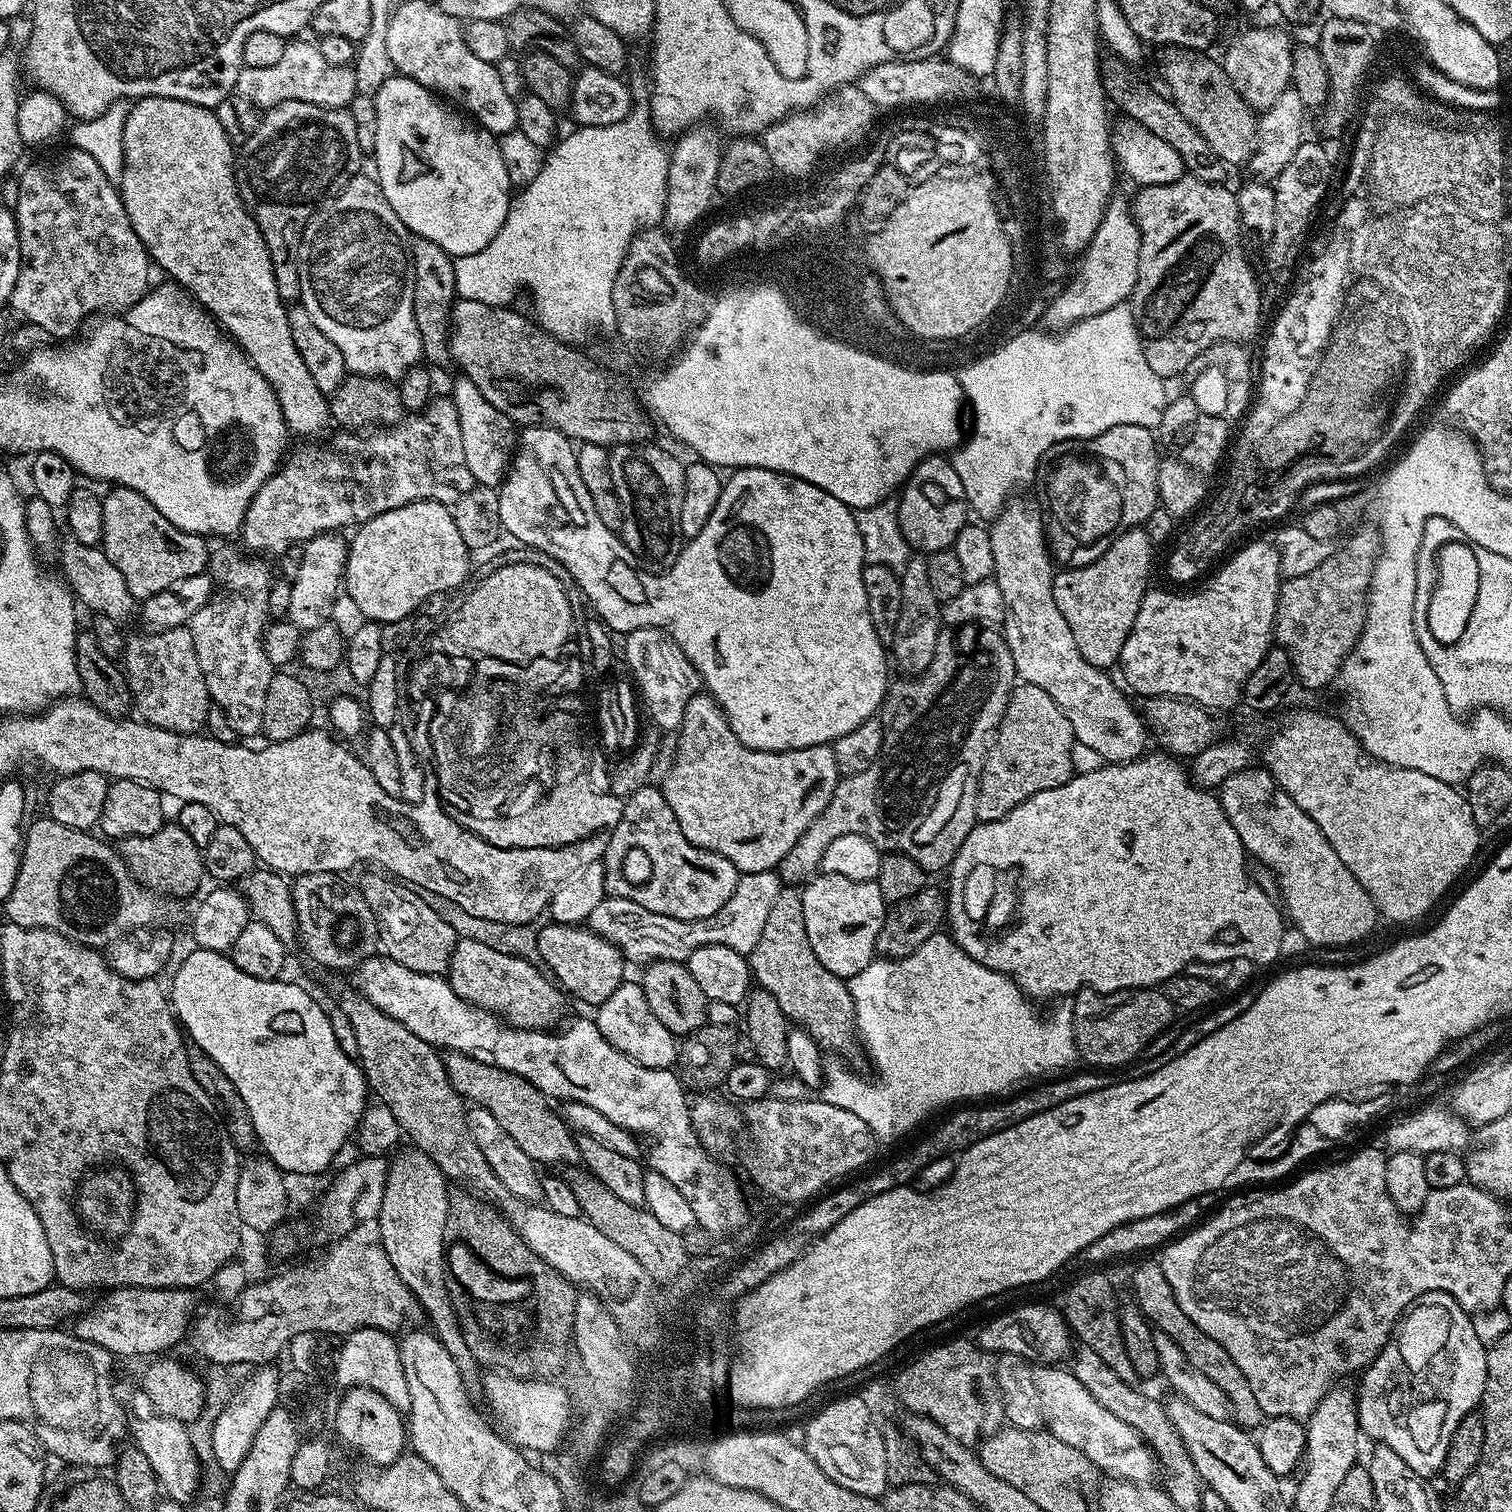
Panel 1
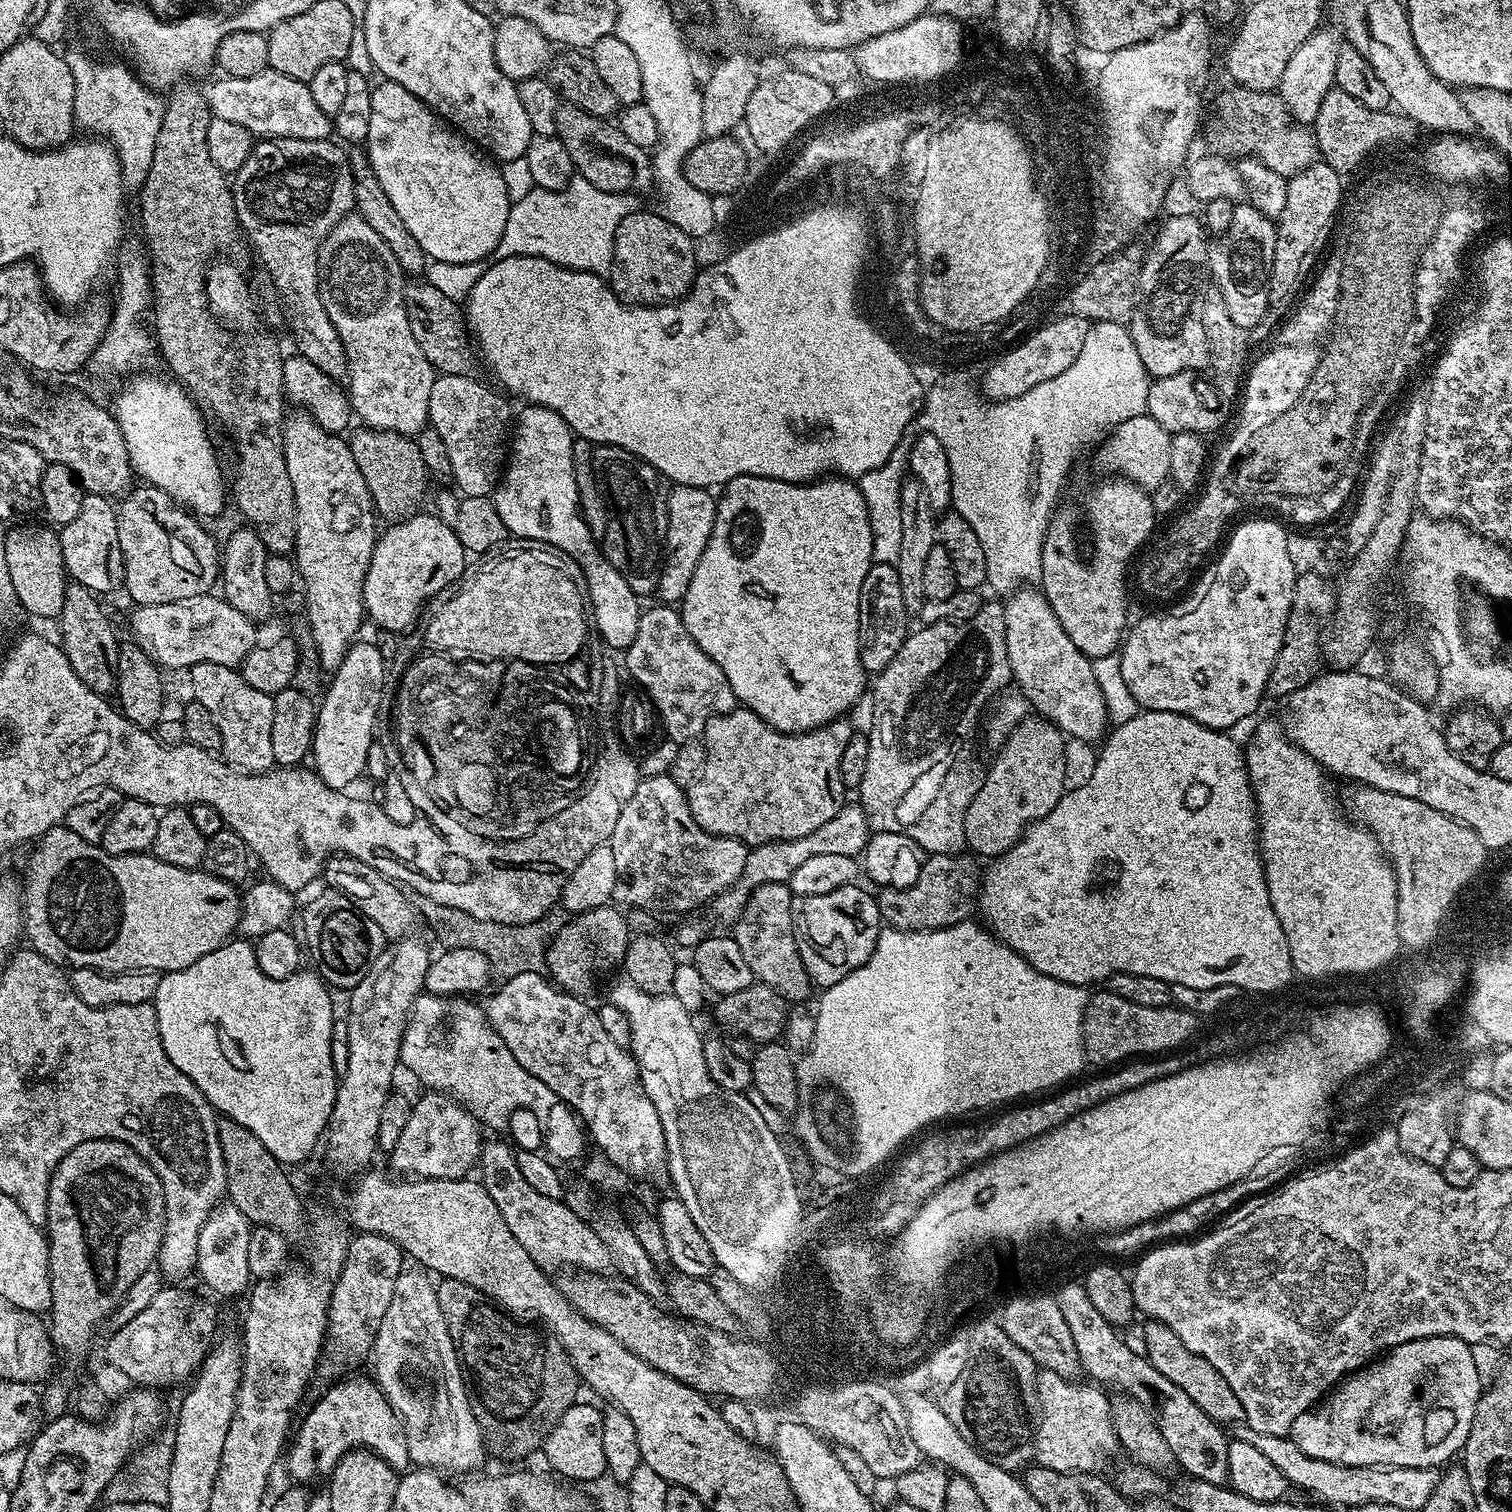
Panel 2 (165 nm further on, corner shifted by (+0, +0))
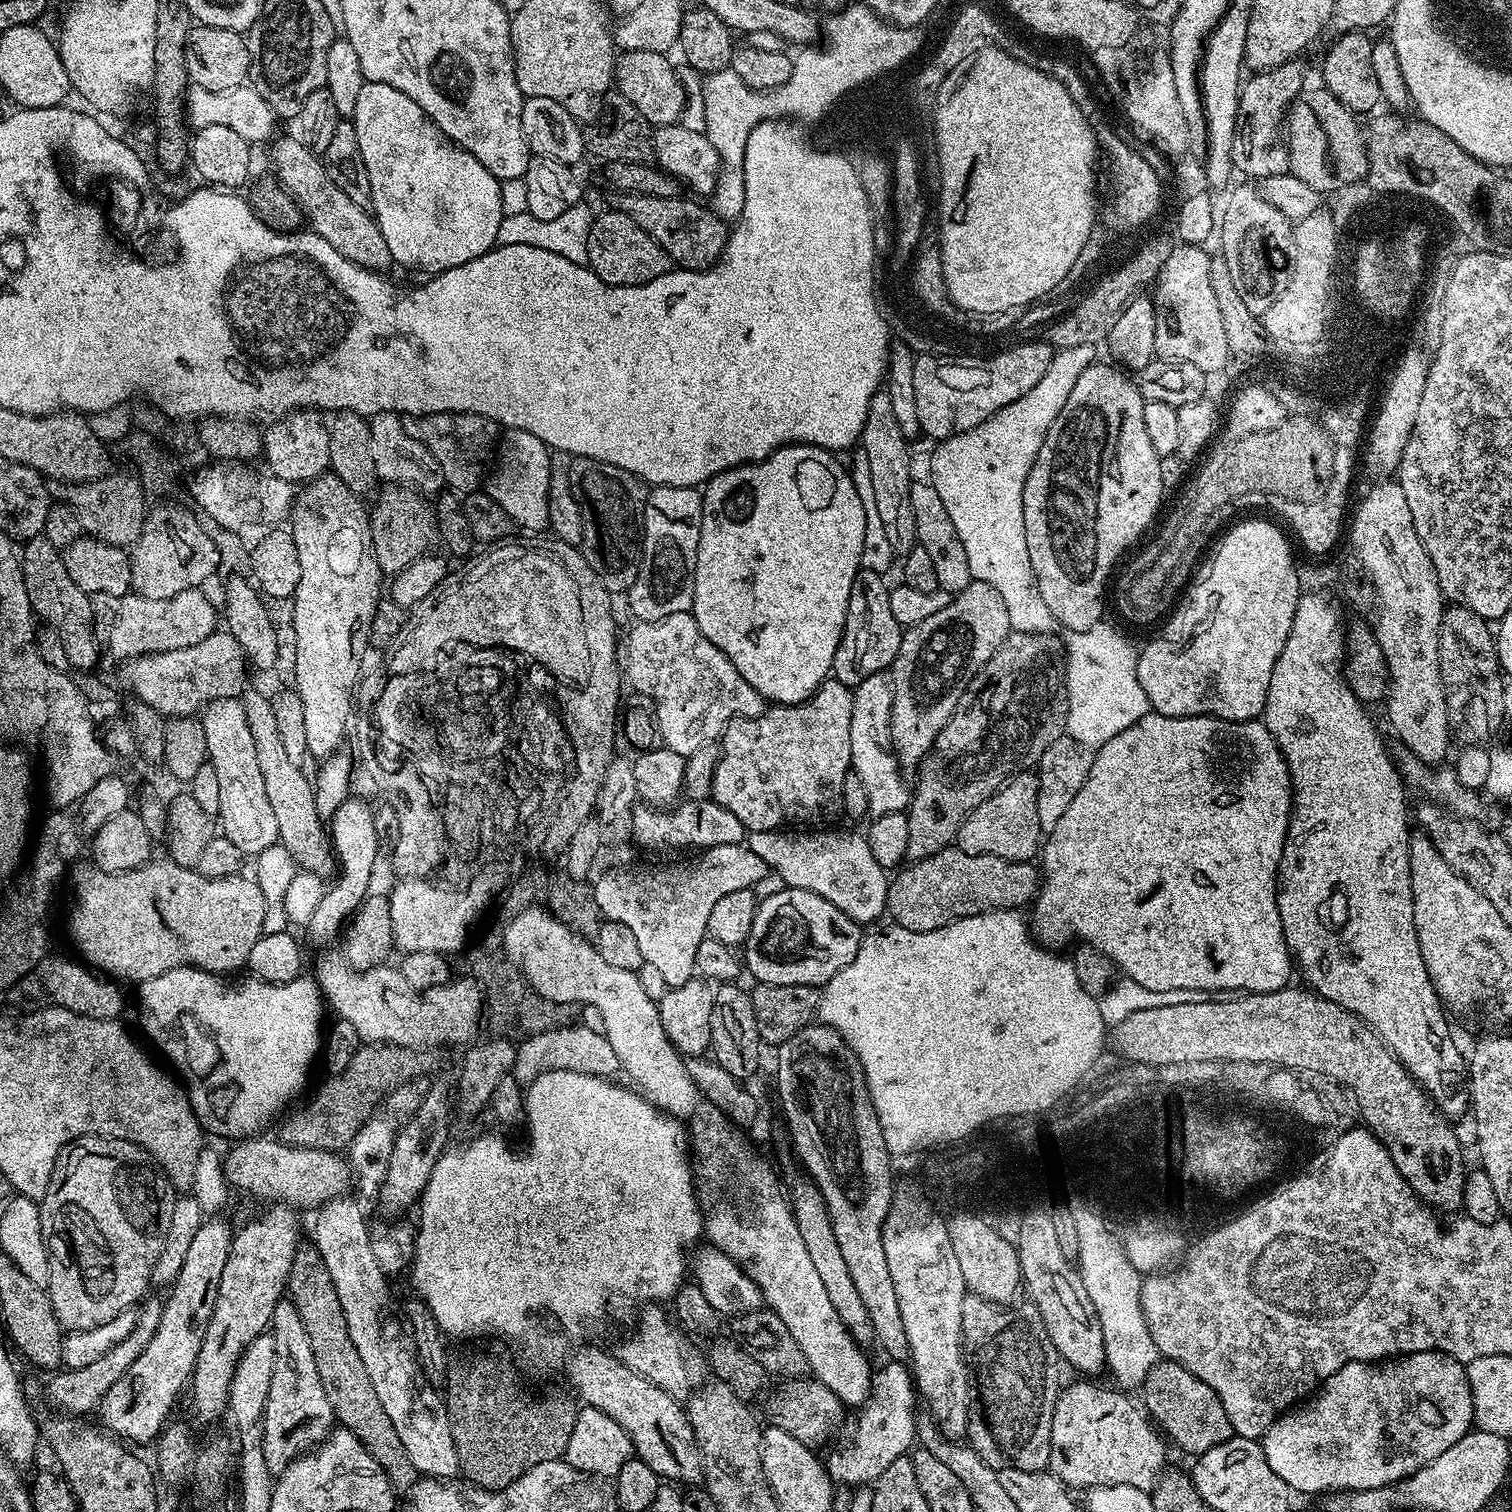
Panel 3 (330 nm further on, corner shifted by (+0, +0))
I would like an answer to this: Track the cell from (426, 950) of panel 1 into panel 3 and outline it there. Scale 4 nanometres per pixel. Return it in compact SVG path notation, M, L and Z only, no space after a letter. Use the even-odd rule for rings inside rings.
M248 690L242 697L242 703L250 735L254 738L254 751L258 753L258 770L262 774L262 783L266 785L266 798L270 798L274 819L278 821L279 845L295 861L299 871L316 874L321 878L331 877L337 871L338 857L332 850L329 829L318 816L313 781L309 777L307 780L303 767L290 762L290 757L286 755L282 738L278 735L278 722L274 719L271 699L260 692Z

